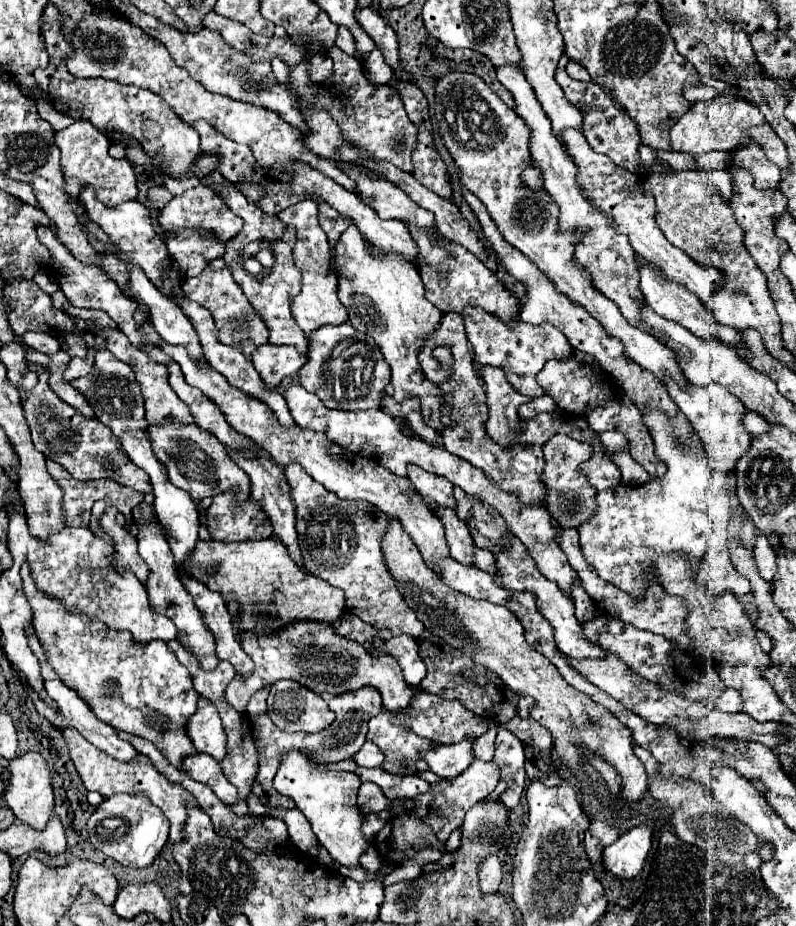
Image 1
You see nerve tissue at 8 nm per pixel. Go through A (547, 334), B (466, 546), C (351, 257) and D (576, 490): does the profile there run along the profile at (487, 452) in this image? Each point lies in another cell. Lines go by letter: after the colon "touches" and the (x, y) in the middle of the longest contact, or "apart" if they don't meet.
A: touches (468, 340)
B: apart
C: touches (434, 381)
D: touches (580, 465)

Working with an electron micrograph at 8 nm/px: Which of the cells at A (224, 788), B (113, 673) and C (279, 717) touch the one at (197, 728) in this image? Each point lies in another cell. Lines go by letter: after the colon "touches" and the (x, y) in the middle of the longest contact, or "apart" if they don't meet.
A: touches (208, 754)
B: touches (185, 726)
C: apart

